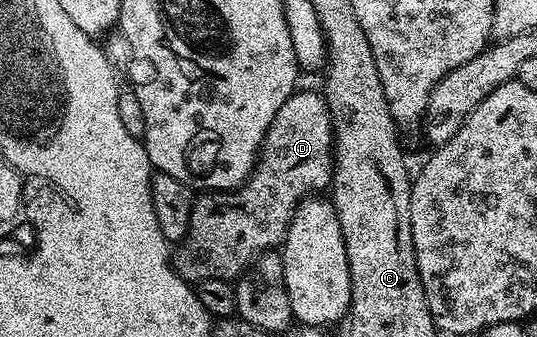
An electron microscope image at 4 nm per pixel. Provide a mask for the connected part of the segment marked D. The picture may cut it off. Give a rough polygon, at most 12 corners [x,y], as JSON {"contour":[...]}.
{"contour":[[322,92],[281,103],[247,182],[194,198],[173,264],[234,282],[324,192]]}

